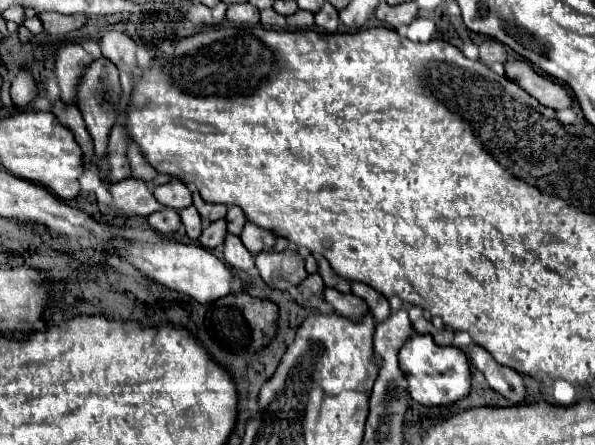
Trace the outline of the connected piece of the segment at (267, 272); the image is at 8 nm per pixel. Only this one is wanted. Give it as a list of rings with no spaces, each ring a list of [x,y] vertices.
[[[293,250],[259,252],[255,254],[255,264],[261,278],[277,290],[289,290],[291,286],[299,286],[307,278],[305,260],[299,256],[299,252]]]

